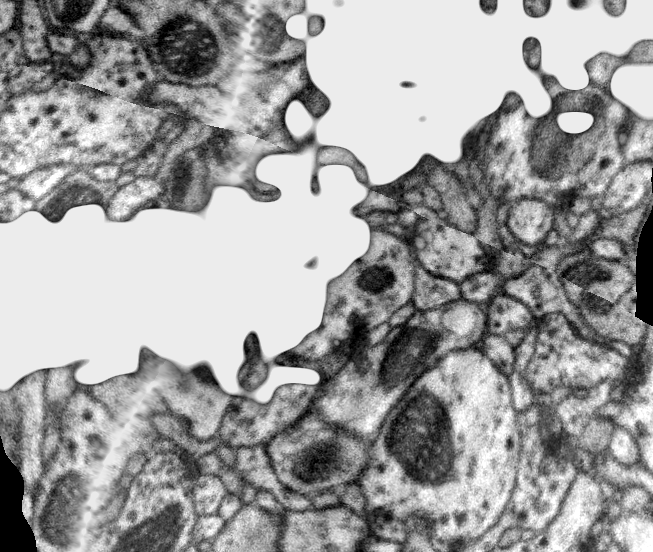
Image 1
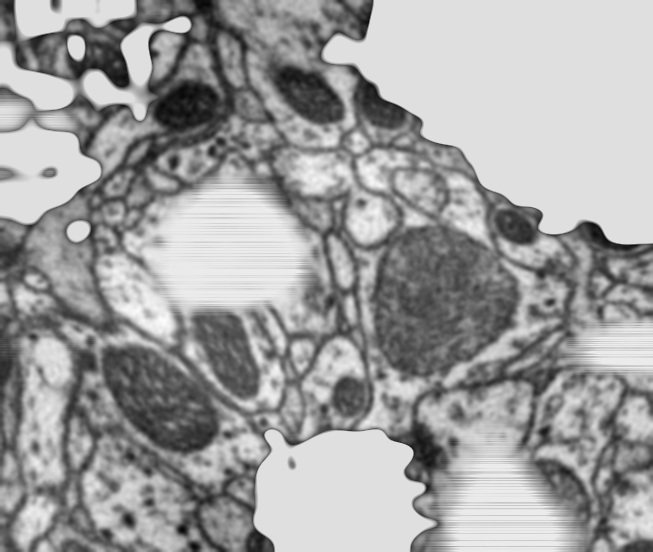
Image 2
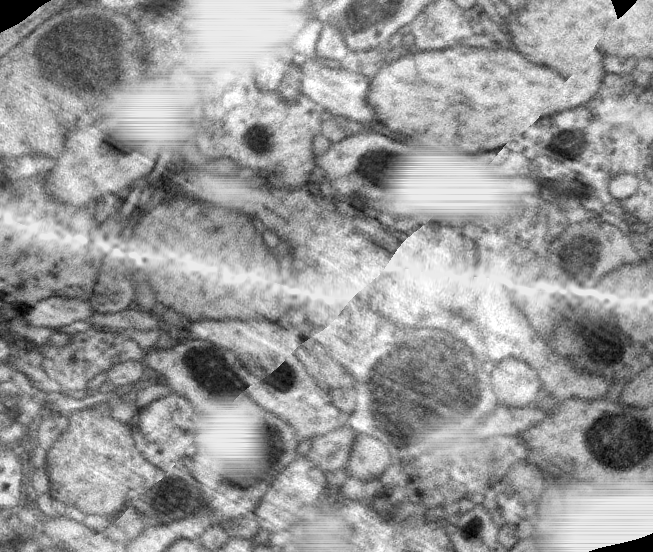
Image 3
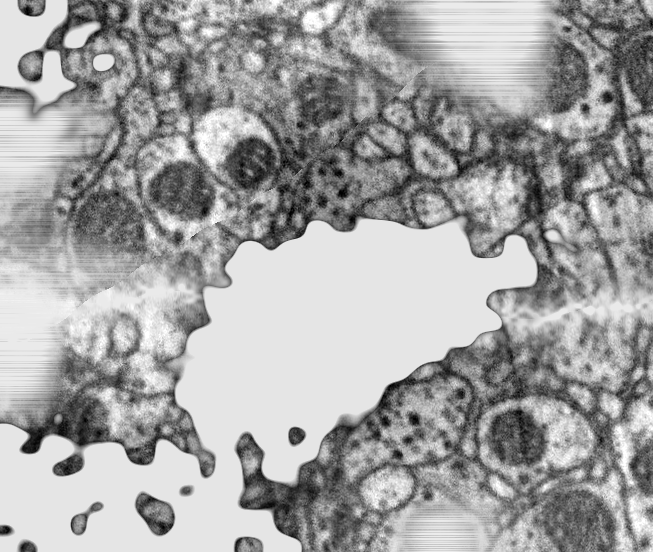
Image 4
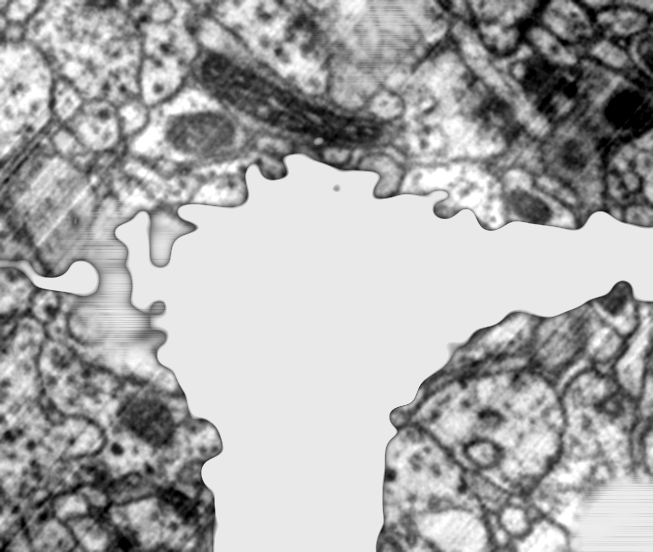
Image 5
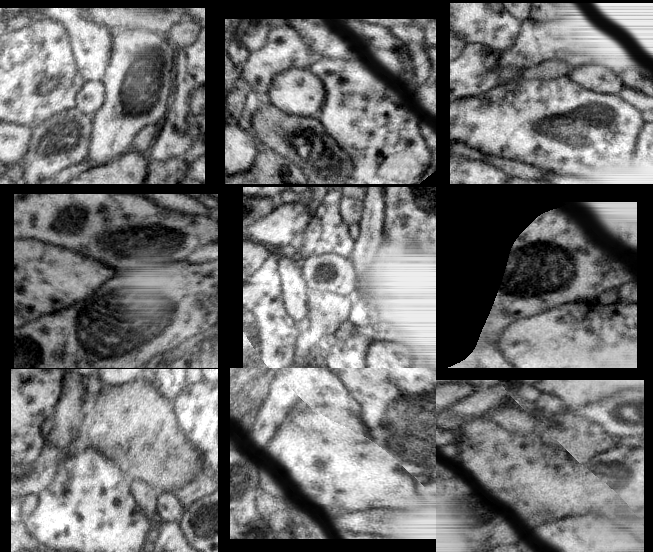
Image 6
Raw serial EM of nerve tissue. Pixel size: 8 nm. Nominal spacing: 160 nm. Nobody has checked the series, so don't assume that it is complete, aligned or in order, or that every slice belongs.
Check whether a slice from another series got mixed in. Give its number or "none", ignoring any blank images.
3

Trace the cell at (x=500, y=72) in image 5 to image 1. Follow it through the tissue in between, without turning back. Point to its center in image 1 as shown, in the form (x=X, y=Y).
(x=37, y=183)

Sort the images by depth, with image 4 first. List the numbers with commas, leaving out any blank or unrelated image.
4, 1, 5, 6, 2

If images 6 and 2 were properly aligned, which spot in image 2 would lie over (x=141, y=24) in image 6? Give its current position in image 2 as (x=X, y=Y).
(x=236, y=70)

